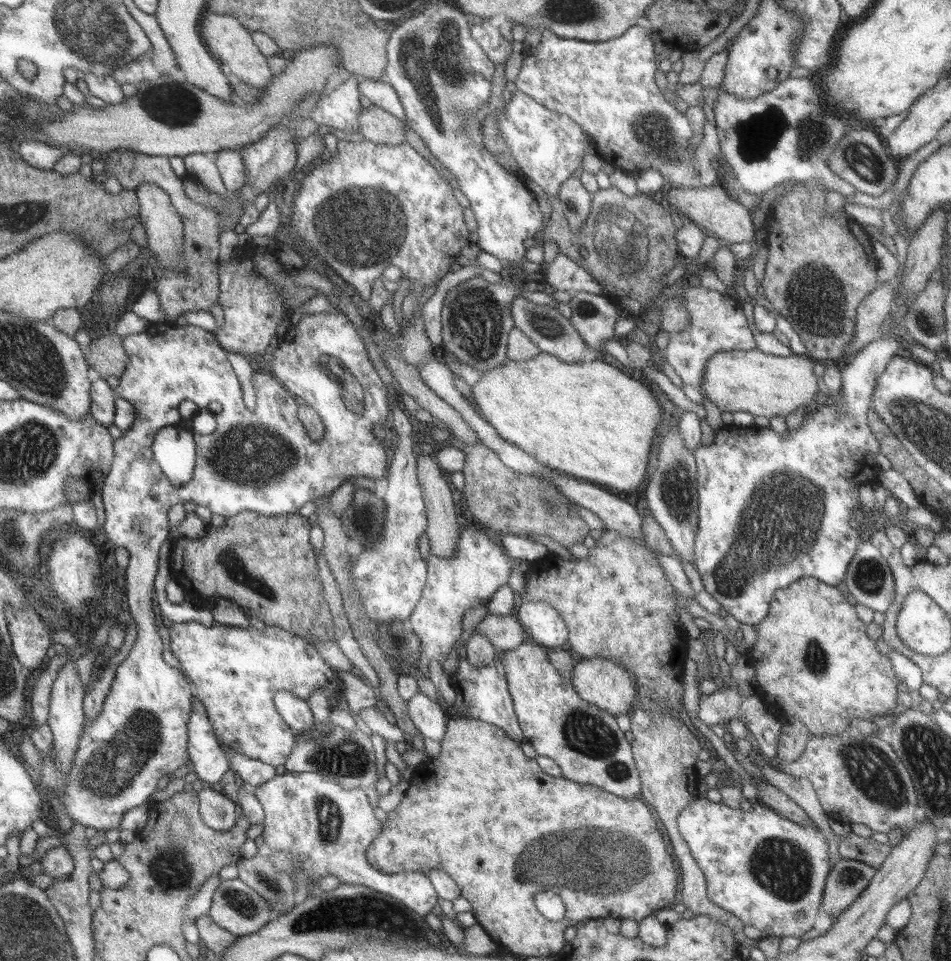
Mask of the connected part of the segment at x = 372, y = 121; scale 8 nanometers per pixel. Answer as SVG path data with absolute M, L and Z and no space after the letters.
M372 106L360 111L361 132L365 139L380 145L400 146L406 142L406 122L390 115L382 108Z

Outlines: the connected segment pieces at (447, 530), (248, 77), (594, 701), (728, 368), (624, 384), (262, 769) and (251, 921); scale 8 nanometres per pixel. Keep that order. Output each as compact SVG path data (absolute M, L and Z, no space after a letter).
M424 454L417 457L417 479L421 486L422 496L427 510L427 529L430 554L440 558L452 558L461 535L460 524L458 524L458 516L456 515L456 503L454 504L454 492L450 488L450 484L446 482L442 468L434 462L430 456Z
M208 11L203 14L203 19L200 21L200 36L204 37L204 44L210 49L211 55L242 82L262 90L275 76L267 56L259 51L259 45L252 42L248 28L238 18Z
M605 658L582 659L572 671L571 683L575 685L576 692L592 706L605 710L612 716L630 714L630 706L633 706L634 698L637 695L637 684L634 677L614 660Z
M732 350L730 352L718 352L707 360L706 370L704 370L704 382L700 387L704 398L713 402L720 410L740 414L749 412L751 415L772 417L783 416L786 418L794 410L803 408L808 412L816 407L816 396L820 392L818 389L818 379L814 375L815 360L806 355L792 354L787 357L772 356L764 354L760 350Z
M546 353L530 360L507 360L506 365L480 375L480 380L471 387L471 400L506 442L550 469L602 486L606 484L620 492L634 492L644 482L648 456L662 426L662 408L642 382L599 357L592 362L570 365Z
M223 746L223 748L225 751L229 752L232 770L238 774L248 786L252 788L261 786L276 776L276 769L274 766L270 766L259 760L254 760L239 752L233 752L233 750L229 750L227 746Z
M238 877L220 883L218 890L214 893L209 910L209 915L214 923L238 938L259 932L273 919L272 914L273 910L268 901L264 900L264 897L260 896L251 885L246 884Z

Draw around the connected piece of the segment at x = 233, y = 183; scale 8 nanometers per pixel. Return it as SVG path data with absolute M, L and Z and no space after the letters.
M224 150L211 155L219 168L221 178L229 191L240 190L247 181L241 150Z

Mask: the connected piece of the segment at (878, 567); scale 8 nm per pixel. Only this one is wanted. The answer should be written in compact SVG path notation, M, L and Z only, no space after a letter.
M864 538L860 543L854 558L850 561L841 588L846 594L852 595L857 604L864 604L873 612L885 613L895 599L895 582L888 561L882 556L870 540Z

